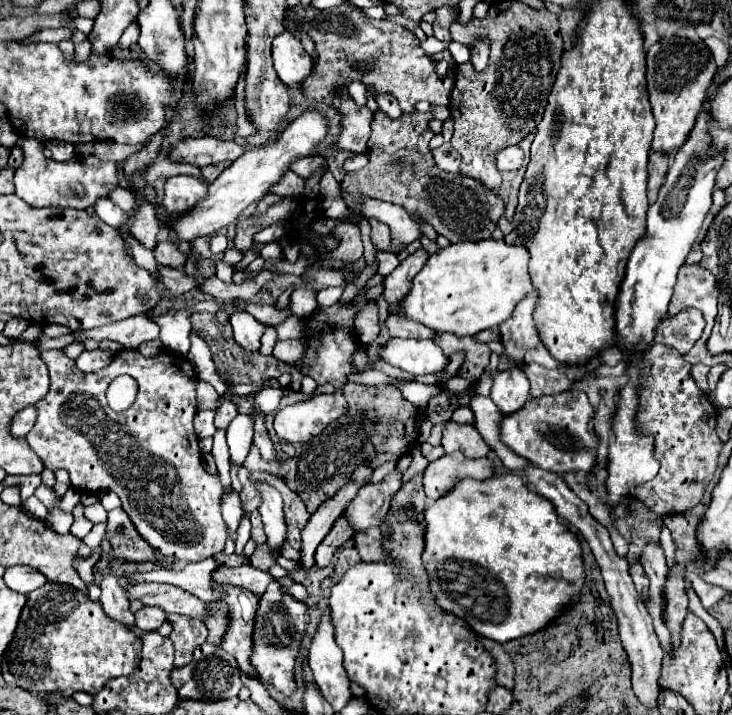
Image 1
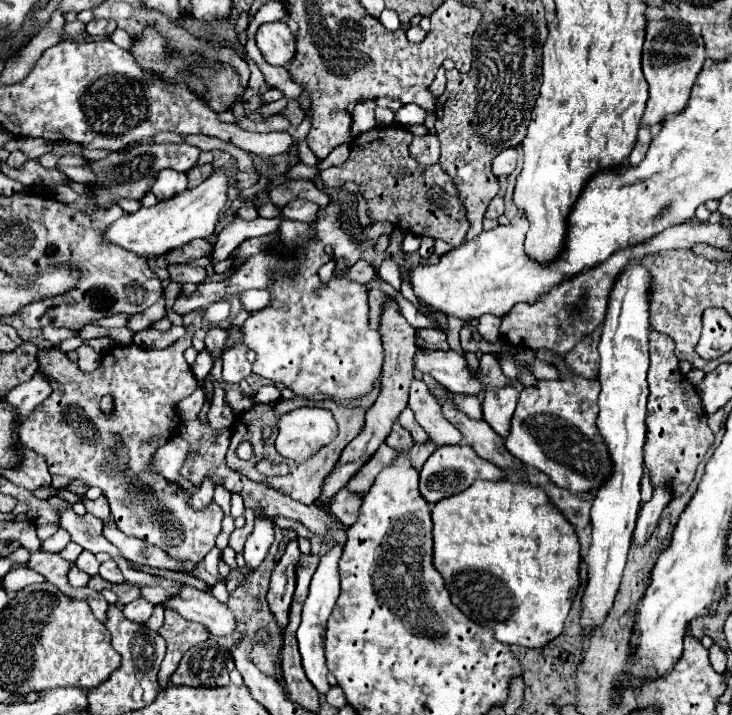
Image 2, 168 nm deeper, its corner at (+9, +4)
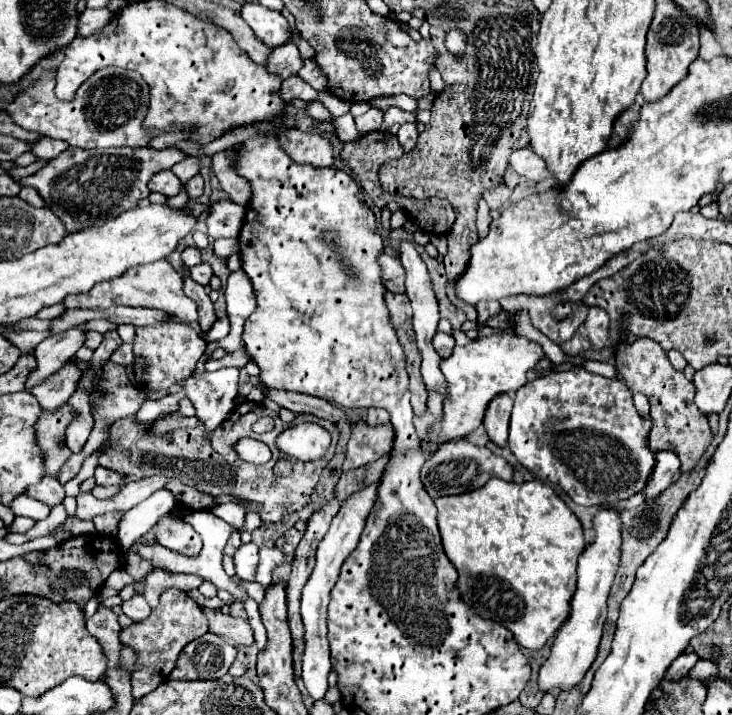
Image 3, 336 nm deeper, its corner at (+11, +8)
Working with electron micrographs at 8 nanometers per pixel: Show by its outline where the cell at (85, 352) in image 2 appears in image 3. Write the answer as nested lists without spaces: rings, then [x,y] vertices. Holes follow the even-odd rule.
[[[70,360],[64,368],[52,374],[52,378],[44,380],[44,384],[32,388],[32,394],[36,396],[36,400],[44,410],[56,410],[64,402],[68,402],[68,398],[74,394],[78,378],[80,378],[80,370]]]

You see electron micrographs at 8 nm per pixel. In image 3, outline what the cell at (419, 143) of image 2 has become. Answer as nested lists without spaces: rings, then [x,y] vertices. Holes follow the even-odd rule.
[[[404,124],[404,126],[398,130],[396,136],[398,136],[398,140],[400,140],[400,146],[404,148],[404,154],[414,152],[416,142],[418,142],[418,130],[416,130],[416,124]]]

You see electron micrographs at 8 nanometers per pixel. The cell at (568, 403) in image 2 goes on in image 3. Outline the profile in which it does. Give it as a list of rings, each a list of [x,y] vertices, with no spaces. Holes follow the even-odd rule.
[[[572,368],[534,378],[516,392],[508,448],[528,472],[540,480],[560,486],[576,504],[616,504],[618,500],[630,498],[634,492],[642,492],[652,472],[654,454],[646,444],[650,426],[650,418],[644,420],[638,416],[632,404],[632,392],[622,380],[610,380],[582,368]]]

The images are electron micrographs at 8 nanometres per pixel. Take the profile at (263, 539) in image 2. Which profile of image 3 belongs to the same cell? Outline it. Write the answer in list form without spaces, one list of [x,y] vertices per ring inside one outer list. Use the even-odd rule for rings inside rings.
[[[242,544],[234,554],[236,576],[242,580],[254,580],[254,572],[258,566],[258,546],[256,544]]]

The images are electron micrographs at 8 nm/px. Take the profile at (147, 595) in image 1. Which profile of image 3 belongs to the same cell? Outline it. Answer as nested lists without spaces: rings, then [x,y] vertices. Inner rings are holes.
[[[200,606],[200,610],[204,612],[204,616],[208,620],[208,628],[212,634],[216,634],[224,640],[230,640],[238,646],[250,646],[254,642],[252,628],[250,628],[248,620],[234,618],[230,614],[222,614],[220,610],[206,608],[206,606]]]

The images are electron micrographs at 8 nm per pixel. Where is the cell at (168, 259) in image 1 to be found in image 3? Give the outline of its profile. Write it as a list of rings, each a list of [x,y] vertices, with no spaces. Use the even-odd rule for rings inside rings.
[[[186,248],[186,250],[182,250],[182,254],[180,254],[180,258],[182,258],[182,262],[184,262],[184,266],[196,266],[196,264],[200,264],[200,250],[198,248]]]

